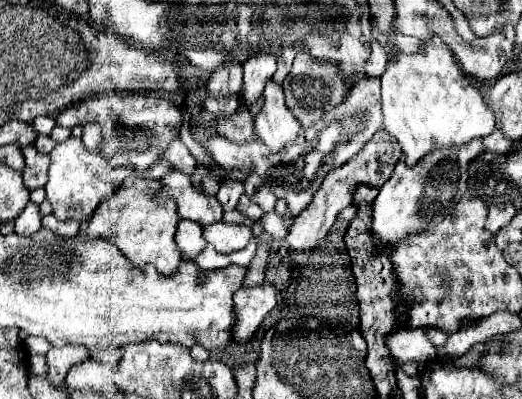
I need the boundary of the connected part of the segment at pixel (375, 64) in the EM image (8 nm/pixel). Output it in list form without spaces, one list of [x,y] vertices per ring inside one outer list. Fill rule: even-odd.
[[[370,19],[371,29],[371,53],[368,63],[364,65],[364,73],[368,73],[371,77],[380,77],[386,70],[387,65],[387,51],[376,41],[376,27],[374,21]]]

